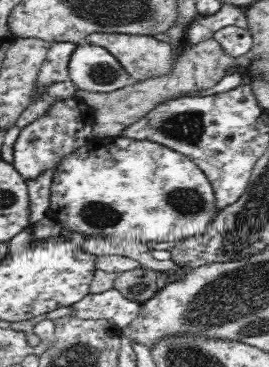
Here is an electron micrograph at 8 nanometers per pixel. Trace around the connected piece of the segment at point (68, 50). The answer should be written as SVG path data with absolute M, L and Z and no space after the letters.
M70 41L52 42L49 46L45 61L41 64L32 95L39 97L45 87L53 83L70 80L68 63L77 43Z

